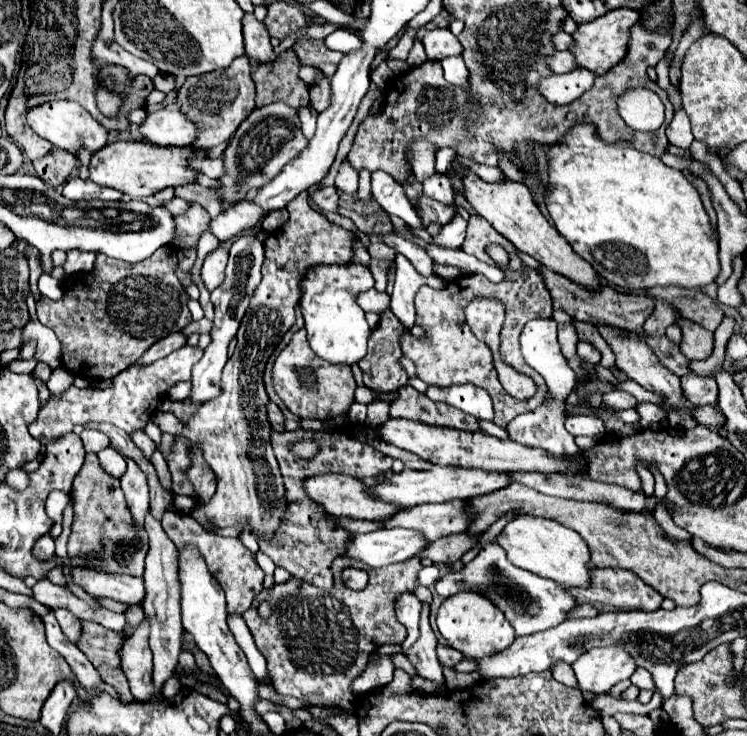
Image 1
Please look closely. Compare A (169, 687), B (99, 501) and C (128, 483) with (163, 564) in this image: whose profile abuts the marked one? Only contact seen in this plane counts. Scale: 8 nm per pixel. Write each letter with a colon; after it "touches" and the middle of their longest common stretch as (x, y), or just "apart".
A: touches (162, 685)
B: touches (147, 551)
C: touches (144, 518)

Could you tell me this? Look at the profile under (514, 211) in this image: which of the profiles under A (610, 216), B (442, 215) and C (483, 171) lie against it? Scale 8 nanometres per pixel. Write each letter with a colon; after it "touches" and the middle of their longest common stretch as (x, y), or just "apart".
A: touches (578, 254)
B: apart
C: touches (480, 177)

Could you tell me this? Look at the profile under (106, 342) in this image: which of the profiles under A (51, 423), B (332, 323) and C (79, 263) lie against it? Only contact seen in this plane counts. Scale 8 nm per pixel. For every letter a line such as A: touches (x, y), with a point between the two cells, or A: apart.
A: touches (122, 371)
B: apart
C: touches (85, 271)

